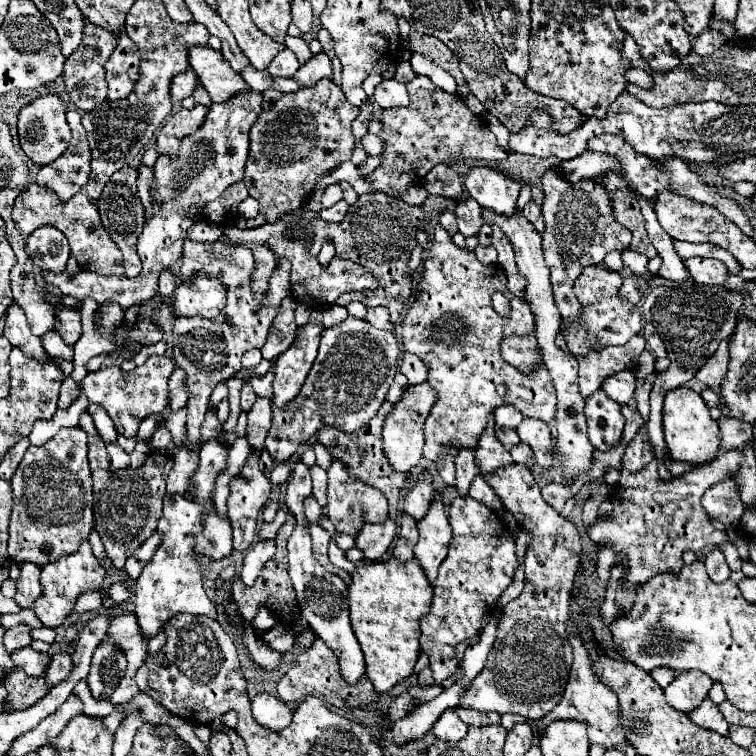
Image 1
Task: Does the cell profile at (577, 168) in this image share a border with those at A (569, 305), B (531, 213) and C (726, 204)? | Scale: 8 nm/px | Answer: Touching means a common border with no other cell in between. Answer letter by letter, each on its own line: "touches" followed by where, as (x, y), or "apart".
A: touches (569, 180)
B: apart
C: touches (611, 155)

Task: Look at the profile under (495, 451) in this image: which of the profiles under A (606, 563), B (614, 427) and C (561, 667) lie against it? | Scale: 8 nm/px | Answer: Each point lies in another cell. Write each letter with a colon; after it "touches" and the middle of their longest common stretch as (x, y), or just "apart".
A: apart
B: apart
C: touches (497, 468)

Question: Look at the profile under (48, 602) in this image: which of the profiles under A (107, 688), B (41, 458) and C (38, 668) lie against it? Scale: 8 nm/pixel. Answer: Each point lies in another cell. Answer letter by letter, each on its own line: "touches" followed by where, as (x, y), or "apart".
A: apart
B: touches (65, 555)
C: apart

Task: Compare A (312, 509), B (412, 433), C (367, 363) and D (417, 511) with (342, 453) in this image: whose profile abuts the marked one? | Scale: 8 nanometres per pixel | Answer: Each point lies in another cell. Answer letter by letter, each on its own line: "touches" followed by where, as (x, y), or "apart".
A: apart
B: touches (382, 444)
C: touches (354, 431)
D: touches (400, 506)

